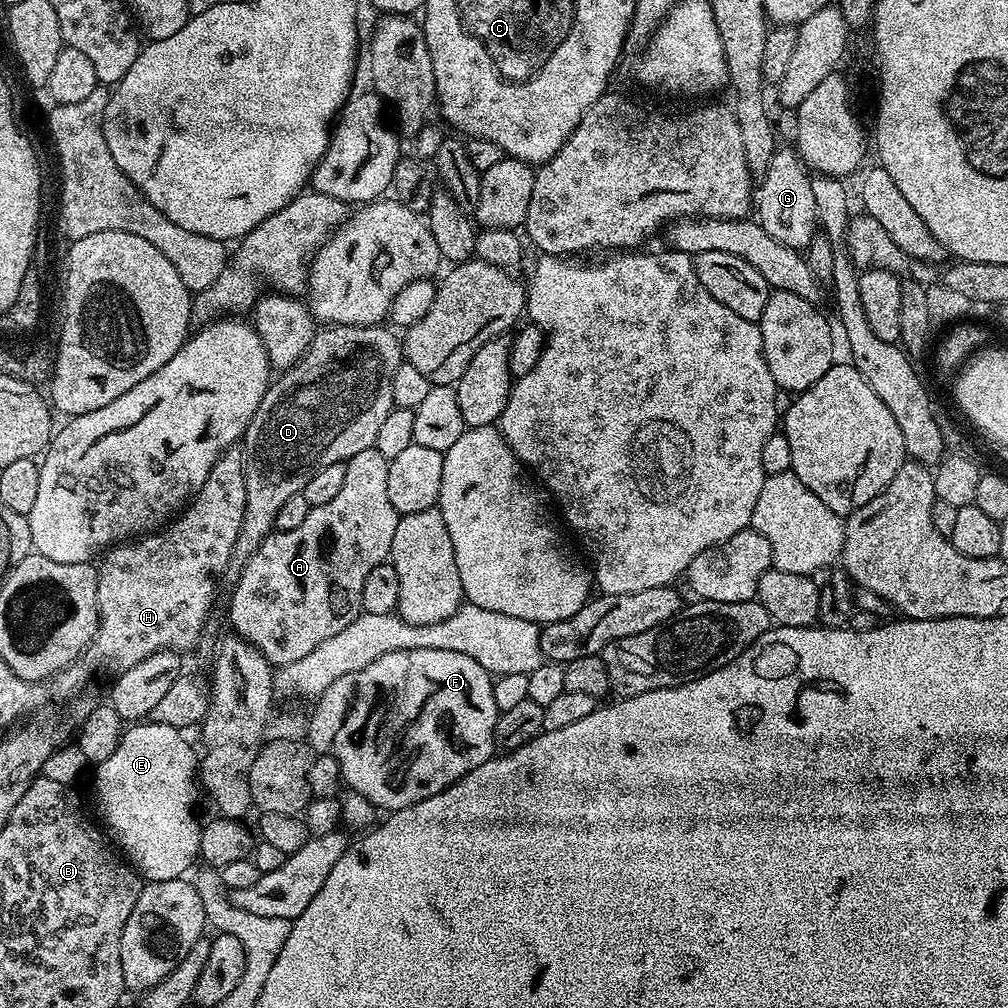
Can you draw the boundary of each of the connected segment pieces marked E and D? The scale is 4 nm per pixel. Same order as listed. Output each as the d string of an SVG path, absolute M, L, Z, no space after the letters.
M136 722L131 726L125 727L124 737L118 742L118 746L114 750L114 754L110 754L110 758L106 758L106 762L95 765L94 776L96 772L96 804L100 807L100 812L104 815L103 827L110 833L111 839L124 847L123 855L126 857L127 863L131 864L136 869L137 873L145 881L151 882L166 882L167 880L178 880L185 875L184 871L191 866L192 863L197 863L200 855L200 829L201 821L196 821L196 788L198 792L198 756L192 753L192 748L188 745L188 740L183 731L169 724L153 724L151 722Z
M333 324L321 327L300 361L269 383L266 394L242 437L246 514L242 518L242 530L238 532L238 542L234 544L231 563L233 569L243 568L261 542L272 535L278 510L282 510L282 505L294 498L294 494L303 492L306 482L310 482L310 478L314 478L322 466L345 463L354 458L354 454L362 454L362 450L375 445L378 430L386 419L386 414L390 414L394 407L392 379L402 362L401 337L391 327L384 327L380 324Z

